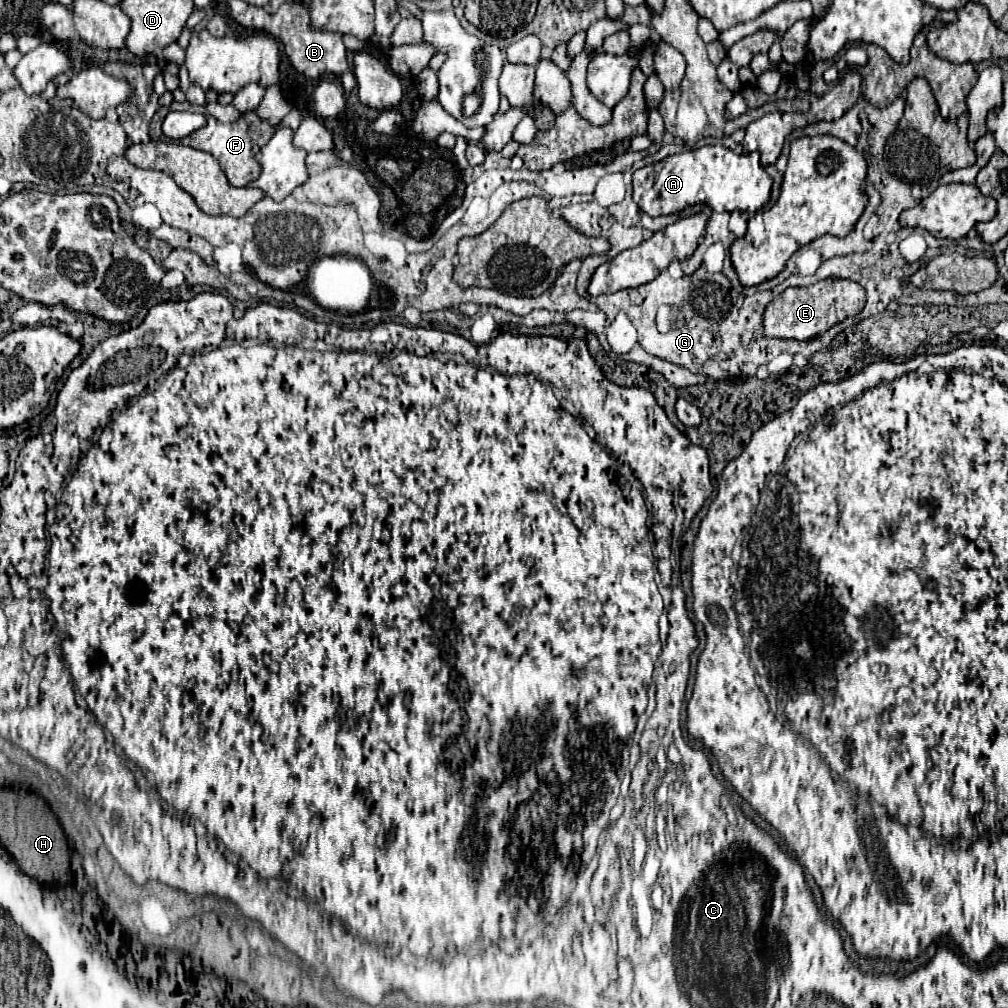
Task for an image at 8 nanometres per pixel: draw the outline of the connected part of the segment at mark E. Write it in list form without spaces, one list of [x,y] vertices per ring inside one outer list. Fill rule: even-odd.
[[[826,278],[810,286],[788,288],[768,304],[764,318],[764,334],[772,338],[810,340],[824,334],[832,326],[844,322],[846,318],[860,314],[864,304],[866,304],[866,290],[854,280]]]

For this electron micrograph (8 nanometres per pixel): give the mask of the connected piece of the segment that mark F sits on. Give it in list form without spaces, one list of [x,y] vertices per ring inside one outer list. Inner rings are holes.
[[[256,110],[244,112],[238,120],[230,122],[230,124],[220,124],[216,118],[208,116],[206,128],[190,134],[188,146],[202,150],[202,152],[210,152],[220,162],[220,166],[232,186],[248,186],[250,182],[254,182],[258,178],[258,172],[262,172],[262,168],[258,168],[256,152],[260,152],[260,148],[272,138],[272,134],[276,130],[278,130],[278,126],[272,126],[268,120],[262,120]]]

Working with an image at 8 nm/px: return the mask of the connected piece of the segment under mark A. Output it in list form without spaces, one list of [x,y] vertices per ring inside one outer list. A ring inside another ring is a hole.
[[[702,146],[680,152],[656,164],[642,166],[632,176],[634,202],[650,216],[674,214],[696,202],[706,204],[716,212],[756,212],[770,200],[772,182],[772,176],[768,176],[760,164],[758,152],[736,154],[726,146]]]

